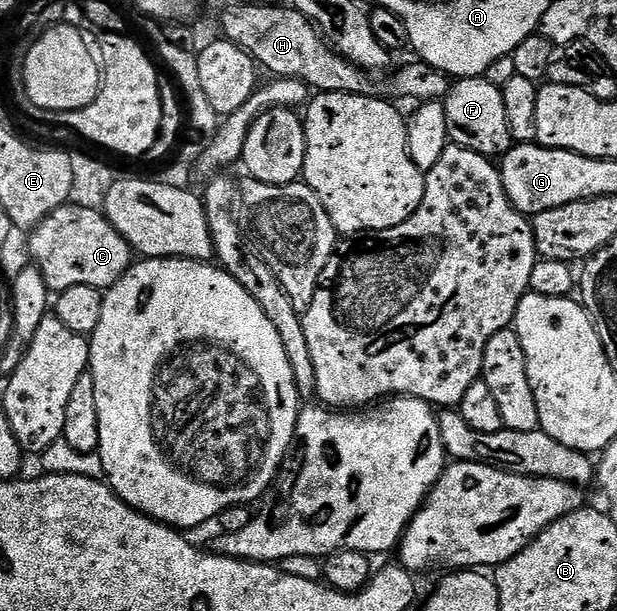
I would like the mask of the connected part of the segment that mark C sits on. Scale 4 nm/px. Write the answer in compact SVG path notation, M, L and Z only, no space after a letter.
M68 203L57 211L53 211L34 229L30 230L31 237L31 257L34 268L45 279L48 290L52 294L58 295L69 287L97 287L104 291L116 285L120 279L127 274L127 270L133 264L133 250L131 244L119 234L111 224L108 223L106 216L98 208L86 209L83 205Z

